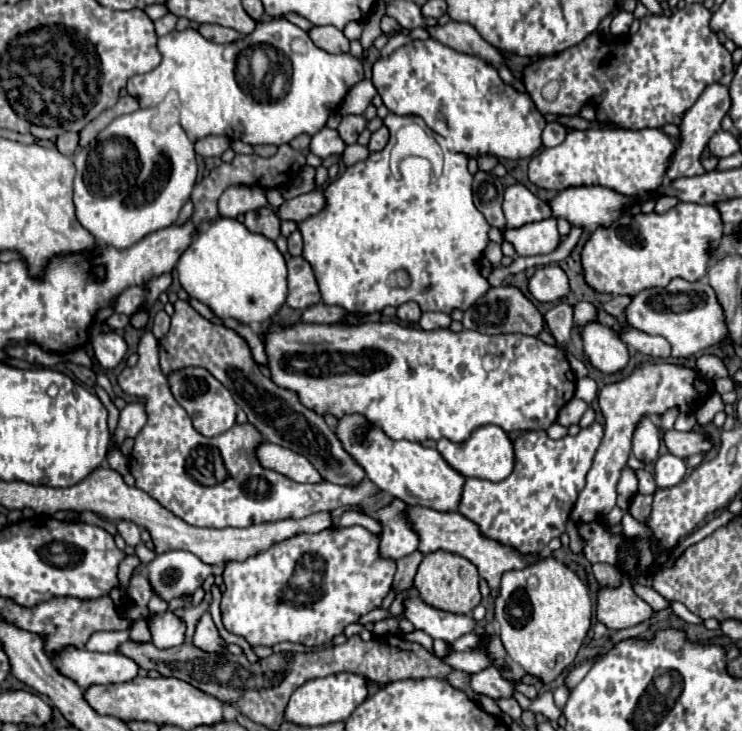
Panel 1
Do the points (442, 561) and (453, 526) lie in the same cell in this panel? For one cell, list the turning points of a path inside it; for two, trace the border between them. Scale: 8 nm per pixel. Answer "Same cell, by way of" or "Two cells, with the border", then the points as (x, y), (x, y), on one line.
Two cells, with the border (424, 555), (443, 551), (463, 556), (463, 558), (466, 558), (477, 567), (480, 579)

